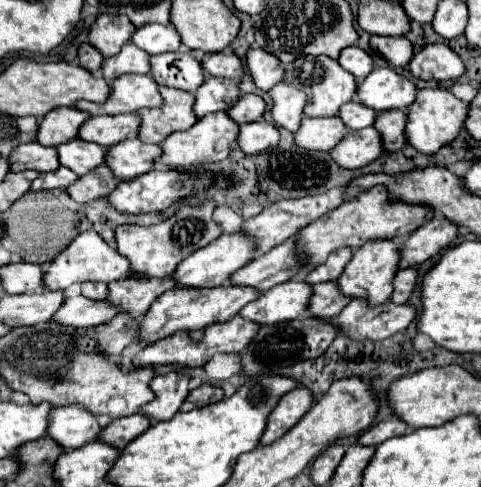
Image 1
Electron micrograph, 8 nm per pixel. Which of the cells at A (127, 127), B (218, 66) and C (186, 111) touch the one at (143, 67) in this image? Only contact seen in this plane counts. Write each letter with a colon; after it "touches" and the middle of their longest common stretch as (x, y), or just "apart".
A: apart
B: apart
C: apart

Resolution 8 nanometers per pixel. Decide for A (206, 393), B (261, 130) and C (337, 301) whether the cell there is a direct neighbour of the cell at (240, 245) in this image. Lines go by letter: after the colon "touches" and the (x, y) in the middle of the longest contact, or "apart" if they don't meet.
A: apart
B: apart
C: apart

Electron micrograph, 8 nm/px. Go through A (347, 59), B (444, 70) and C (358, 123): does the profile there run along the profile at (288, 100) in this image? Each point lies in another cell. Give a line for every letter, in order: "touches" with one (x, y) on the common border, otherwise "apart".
A: apart
B: apart
C: apart

